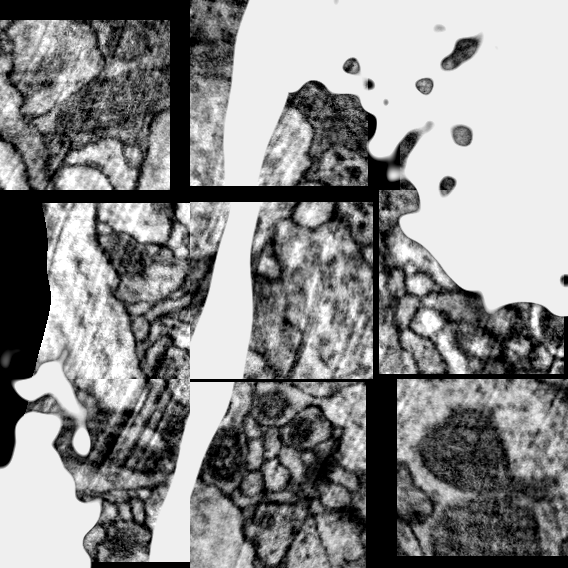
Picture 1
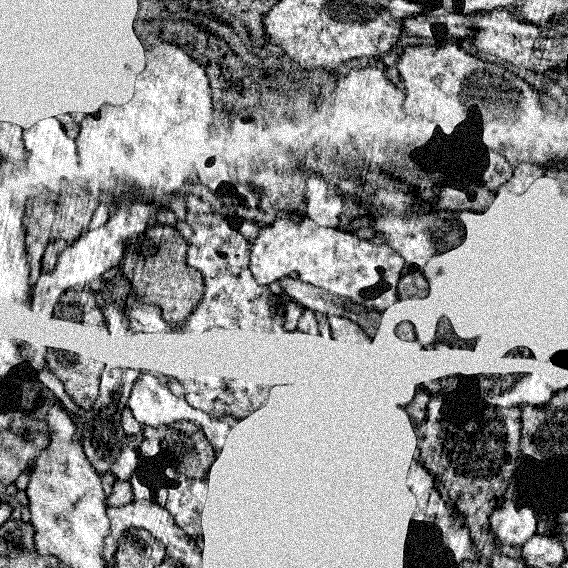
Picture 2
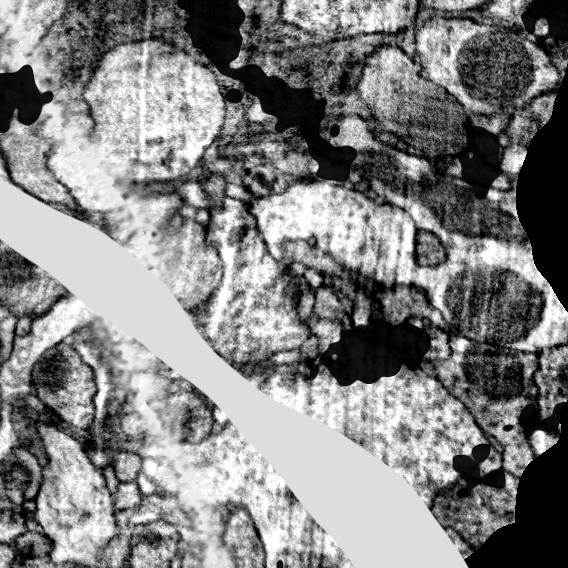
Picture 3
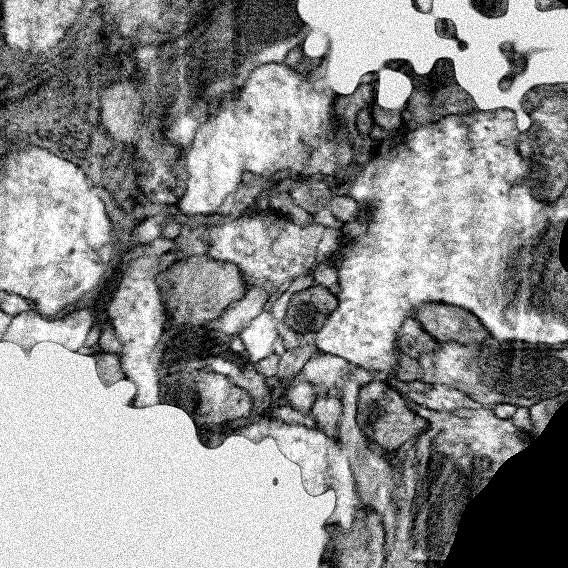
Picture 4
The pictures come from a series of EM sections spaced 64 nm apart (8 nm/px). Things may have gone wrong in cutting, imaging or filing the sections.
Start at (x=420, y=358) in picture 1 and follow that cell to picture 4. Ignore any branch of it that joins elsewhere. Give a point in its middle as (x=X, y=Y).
(x=345, y=209)

